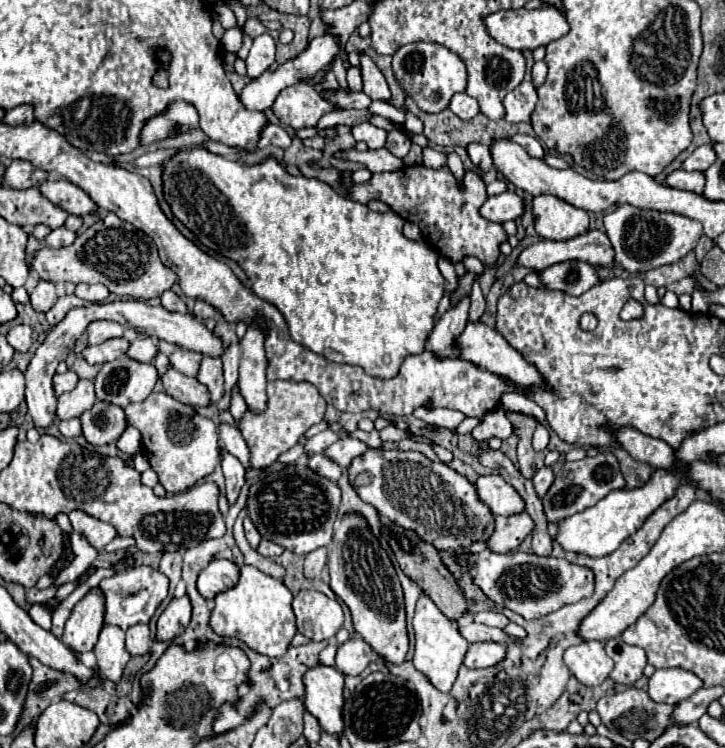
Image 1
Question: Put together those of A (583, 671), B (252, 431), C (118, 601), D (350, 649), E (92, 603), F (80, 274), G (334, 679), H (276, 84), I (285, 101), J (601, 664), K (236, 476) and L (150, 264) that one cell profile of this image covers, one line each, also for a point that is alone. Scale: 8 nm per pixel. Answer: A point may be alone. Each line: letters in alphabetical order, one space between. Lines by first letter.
A J
B
C
D
E
F L
G
H
I
K

